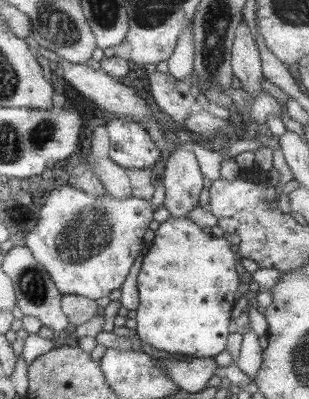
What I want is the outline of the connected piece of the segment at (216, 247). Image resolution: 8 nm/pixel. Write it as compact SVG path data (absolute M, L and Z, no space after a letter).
M171 217L167 222L160 222L155 232L155 240L146 251L145 260L142 264L141 272L138 276L138 287L140 290L140 306L137 310L136 324L137 332L141 340L151 345L155 349L163 350L173 354L183 354L188 358L209 358L221 354L227 348L229 342L229 334L232 331L231 312L237 304L237 288L239 288L239 280L242 269L239 267L239 261L235 261L235 253L239 253L235 240L227 235L216 238L211 234L205 234L203 228L195 221L183 217Z

